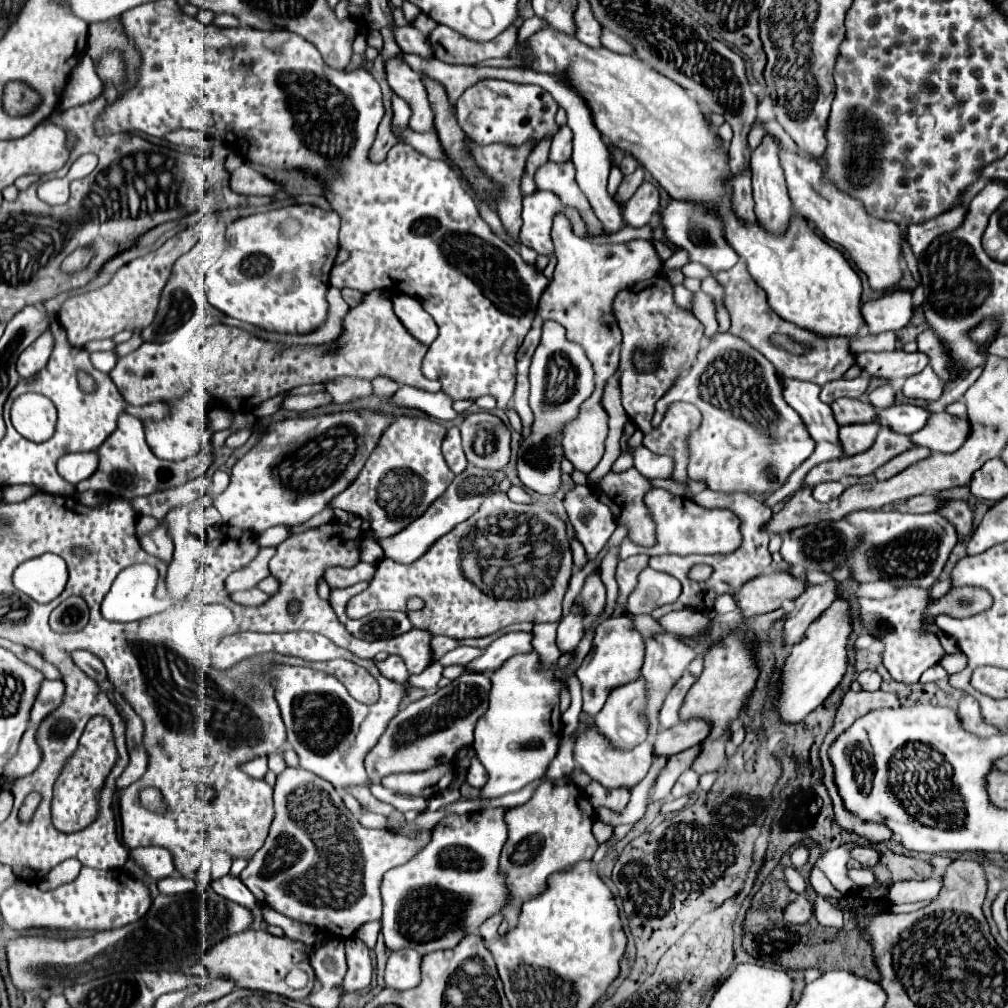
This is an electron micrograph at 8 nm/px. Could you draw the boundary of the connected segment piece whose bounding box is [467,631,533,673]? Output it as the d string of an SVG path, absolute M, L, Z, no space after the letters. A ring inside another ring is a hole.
M505 633L499 639L495 639L481 657L477 657L475 661L471 661L467 665L467 669L479 671L479 673L487 673L487 671L495 671L499 669L499 665L503 665L503 661L507 661L507 657L515 657L519 653L531 653L533 651L533 633Z

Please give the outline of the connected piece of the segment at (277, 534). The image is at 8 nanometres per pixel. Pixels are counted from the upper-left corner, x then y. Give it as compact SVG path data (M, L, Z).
M271 527L265 533L257 535L257 543L261 547L267 547L267 545L269 547L277 547L279 543L283 543L289 537L291 537L291 527Z

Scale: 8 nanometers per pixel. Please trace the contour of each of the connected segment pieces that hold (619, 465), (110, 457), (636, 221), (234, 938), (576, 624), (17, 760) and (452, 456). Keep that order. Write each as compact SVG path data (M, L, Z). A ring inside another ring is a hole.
M627 449L619 456L617 461L615 461L611 471L623 472L631 467L633 467L632 452L630 449Z
M123 415L119 419L117 429L107 437L107 441L97 449L99 455L99 467L97 471L79 483L79 491L95 491L99 493L99 489L121 489L121 497L141 497L141 495L151 495L155 491L163 491L169 487L177 487L181 483L187 483L189 479L195 479L199 475L205 475L205 471L201 469L201 461L197 457L185 459L185 461L163 461L159 457L155 457L145 441L145 427L141 421L131 419L127 415Z
M645 181L635 191L635 195L623 205L623 219L631 227L643 227L651 221L651 217L659 211L659 207L661 207L659 187Z
M245 929L243 933L235 933L215 945L209 945L203 957L203 965L209 971L209 977L227 977L227 981L231 981L235 987L277 993L295 1001L303 1001L311 991L315 979L315 973L307 959L307 951L309 947L299 941L291 941L287 937L275 937L267 931ZM295 969L303 971L309 977L307 985L301 989L295 989L287 983L287 975Z
M575 607L565 619L561 619L557 627L557 647L563 655L571 653L577 647L577 643L583 639L583 623L585 619L579 617Z
M29 727L25 731L21 745L19 745L19 753L5 767L5 773L15 775L15 777L23 777L23 775L29 775L31 771L35 771L39 767L41 753L39 753L39 743L35 741L35 729L37 727Z
M451 427L445 435L445 441L443 441L443 457L447 461L447 467L459 475L463 473L463 469L467 467L467 459L463 455L463 449L461 449L461 437L459 437L459 427Z

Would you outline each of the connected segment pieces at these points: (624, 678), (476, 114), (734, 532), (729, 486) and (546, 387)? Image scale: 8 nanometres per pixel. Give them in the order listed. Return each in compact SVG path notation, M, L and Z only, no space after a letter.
M627 613L605 619L597 627L593 647L577 671L581 689L583 689L583 711L595 716L602 709L613 689L639 679L641 667L643 667L643 657L645 657L643 637L635 629L633 619Z
M483 79L463 91L457 101L459 127L479 145L507 143L521 145L527 139L539 141L547 133L555 133L555 99L537 85L519 85L501 79Z
M653 489L647 493L645 503L649 505L649 511L657 523L657 545L651 549L639 547L629 543L629 539L624 538L620 545L618 554L619 560L627 559L630 556L645 554L649 557L653 555L727 555L739 549L739 517L731 513L729 509L703 509L701 505L695 505L695 501L687 497L675 497L667 493L665 489Z
M729 331L715 333L687 375L683 373L657 401L653 427L659 427L667 407L675 401L693 403L703 415L701 427L689 437L689 479L703 479L713 491L773 493L813 453L811 435L799 421L799 413L783 401L775 367Z
M565 343L565 347L561 349L551 349L549 357L547 349L537 349L533 355L529 381L531 381L529 405L535 413L535 423L533 435L523 441L517 471L525 487L543 495L551 495L557 491L561 481L559 461L563 451L559 445L559 431L567 421L577 417L579 405L593 393L593 367L585 351L575 343Z

